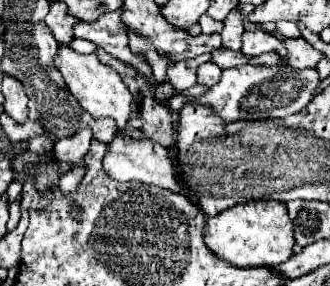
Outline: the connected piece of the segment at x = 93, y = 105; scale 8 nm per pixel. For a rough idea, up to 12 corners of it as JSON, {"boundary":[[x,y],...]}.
{"boundary":[[60,45],[56,67],[94,119],[126,129],[134,95],[96,55]]}

